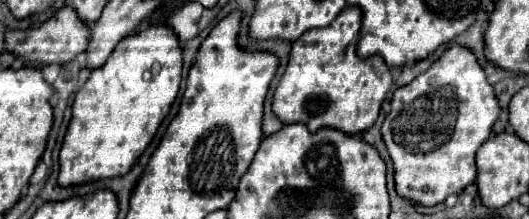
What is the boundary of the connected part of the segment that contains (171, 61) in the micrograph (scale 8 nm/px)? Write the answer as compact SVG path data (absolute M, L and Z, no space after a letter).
M166 24L148 26L118 42L110 58L90 72L90 78L74 98L72 120L60 150L60 186L92 182L98 178L124 176L154 138L160 122L170 112L182 80L182 46L174 30Z

